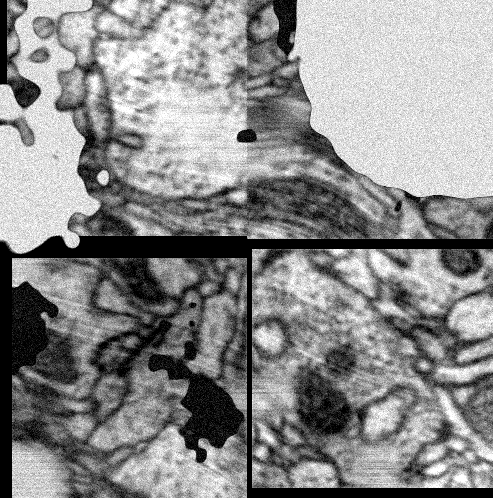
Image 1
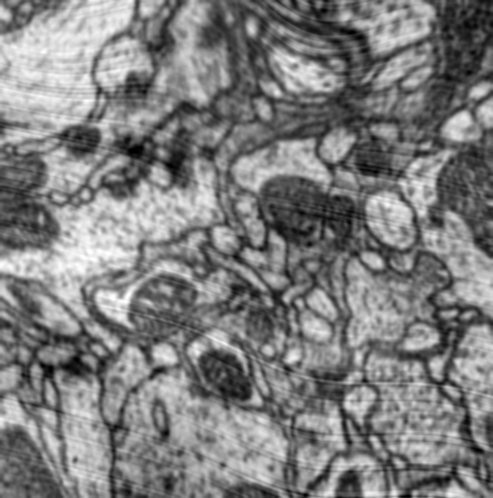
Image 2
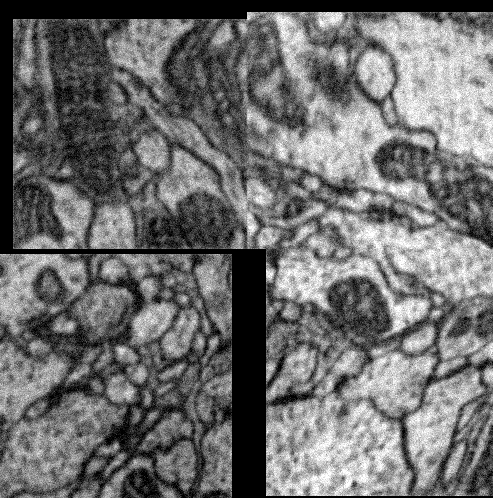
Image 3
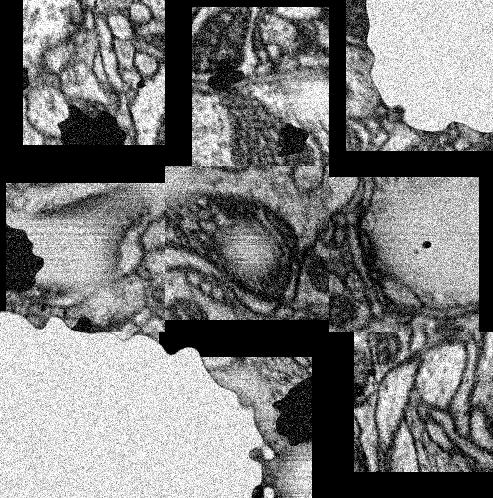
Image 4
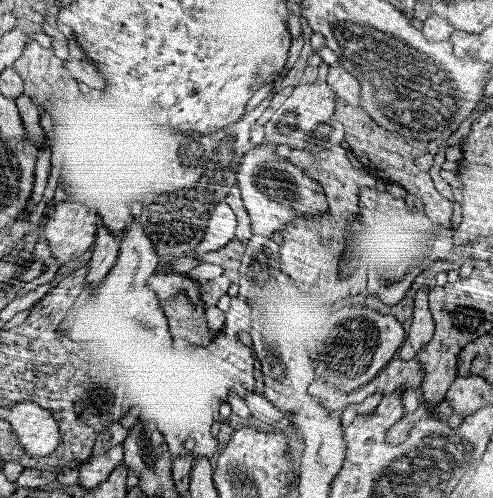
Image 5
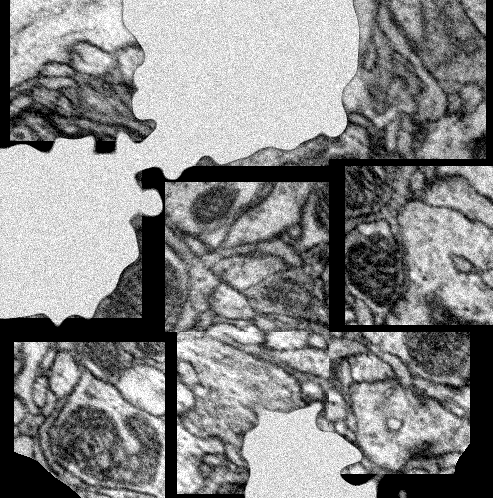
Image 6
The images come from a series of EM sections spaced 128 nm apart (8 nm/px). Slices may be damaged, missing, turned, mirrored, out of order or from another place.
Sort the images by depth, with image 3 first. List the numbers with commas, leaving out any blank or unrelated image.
3, 2, 6, 4, 5, 1

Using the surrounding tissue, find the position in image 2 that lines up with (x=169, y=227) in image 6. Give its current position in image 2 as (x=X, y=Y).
(x=226, y=179)

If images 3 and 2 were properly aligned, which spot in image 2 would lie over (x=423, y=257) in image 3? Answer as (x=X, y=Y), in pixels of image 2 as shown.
(x=92, y=247)

